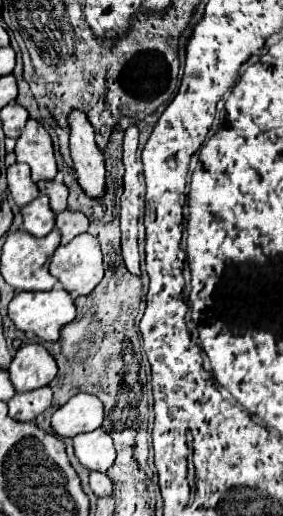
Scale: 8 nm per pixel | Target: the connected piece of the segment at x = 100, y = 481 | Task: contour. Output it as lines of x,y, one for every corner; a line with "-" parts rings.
92,471
90,473
90,489
94,491
96,497
106,497
106,495
112,493
112,481
108,479
106,473

